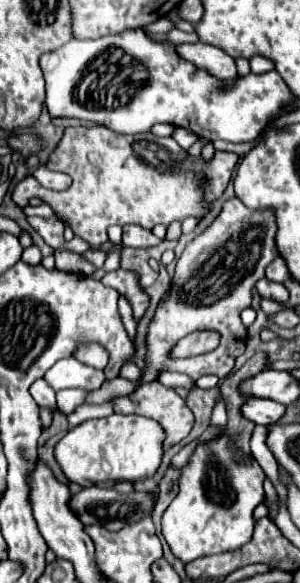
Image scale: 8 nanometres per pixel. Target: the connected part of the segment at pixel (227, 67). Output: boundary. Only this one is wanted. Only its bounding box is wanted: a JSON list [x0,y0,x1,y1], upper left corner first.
[177,43,237,79]

